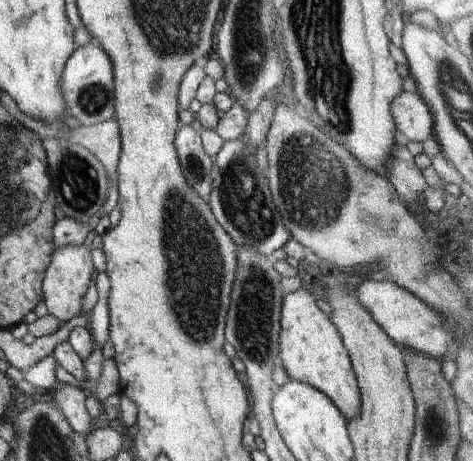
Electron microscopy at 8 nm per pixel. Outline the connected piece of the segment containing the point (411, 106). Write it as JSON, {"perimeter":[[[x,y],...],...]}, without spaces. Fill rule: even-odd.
{"perimeter":[[[403,90],[391,102],[391,115],[399,136],[406,141],[422,143],[435,134],[429,106],[418,92]]]}

